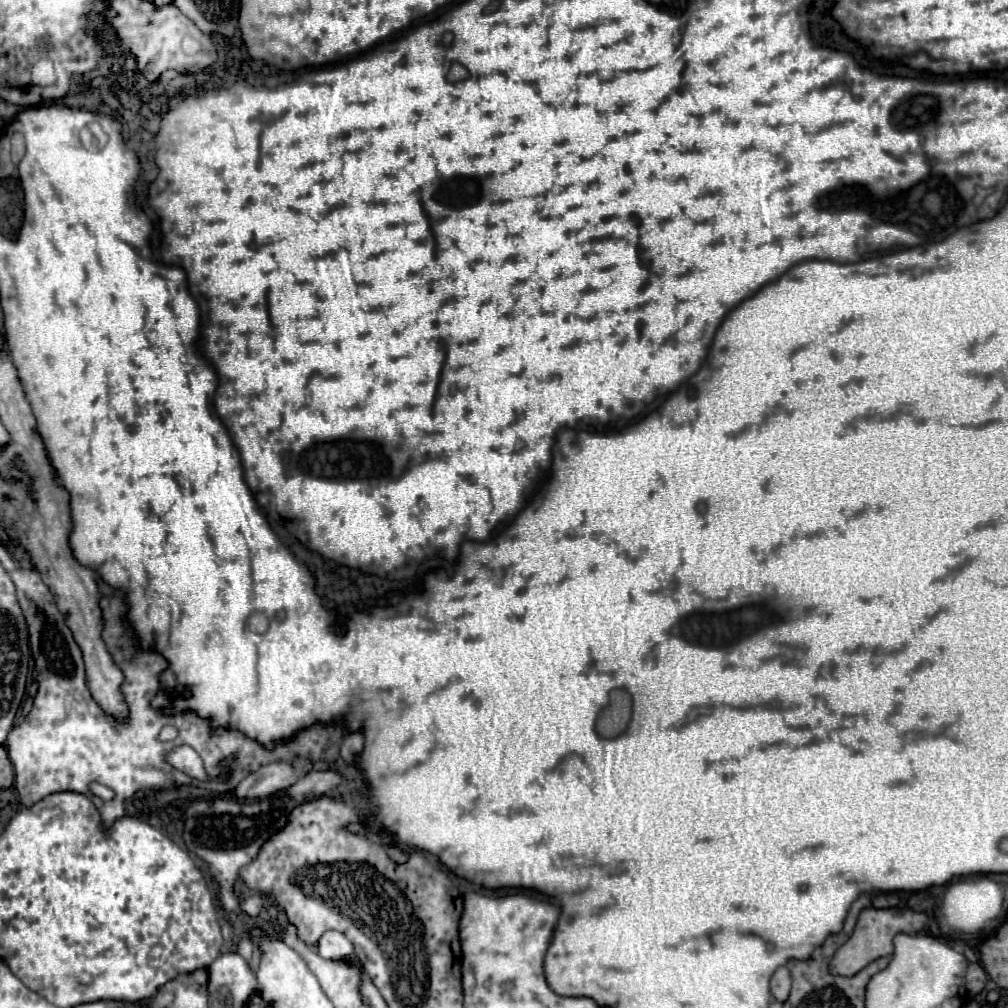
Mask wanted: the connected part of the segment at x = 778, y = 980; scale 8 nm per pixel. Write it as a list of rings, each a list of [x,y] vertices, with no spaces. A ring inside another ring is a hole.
[[[780,966],[772,980],[770,980],[770,992],[774,996],[774,1000],[778,1002],[786,1002],[788,1000],[788,994],[790,994],[790,974],[788,974],[788,968],[786,966]]]

